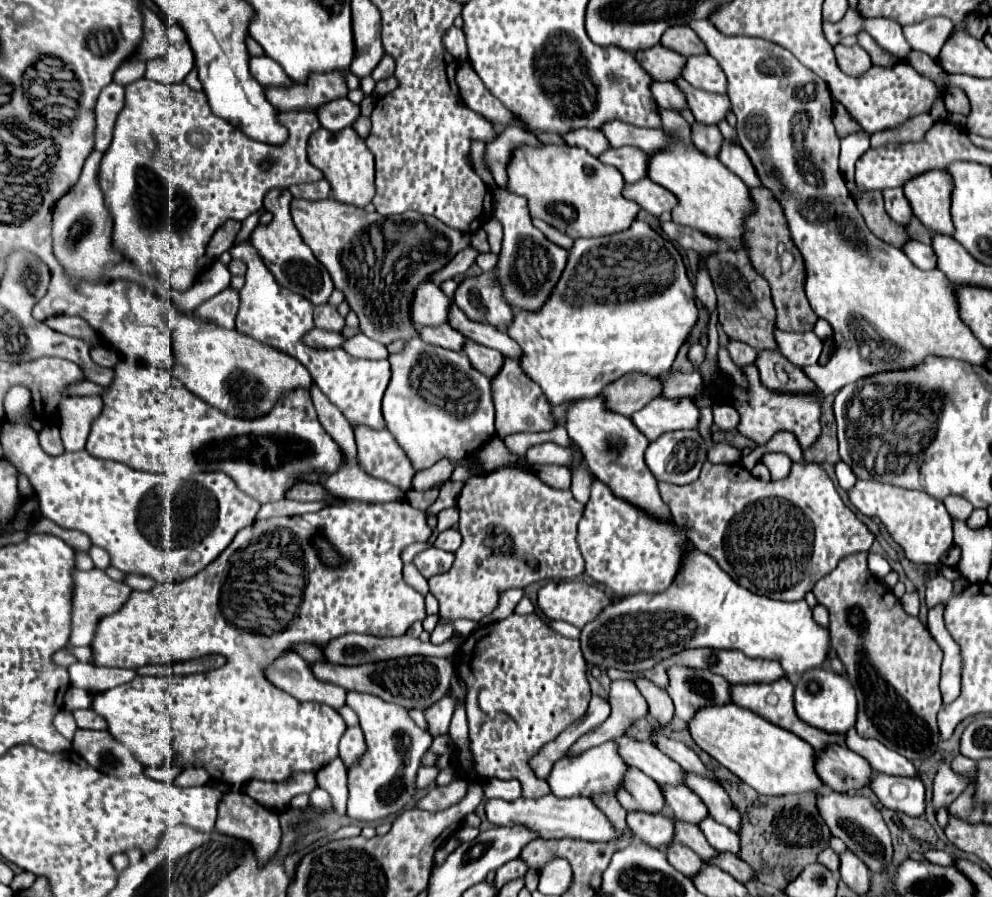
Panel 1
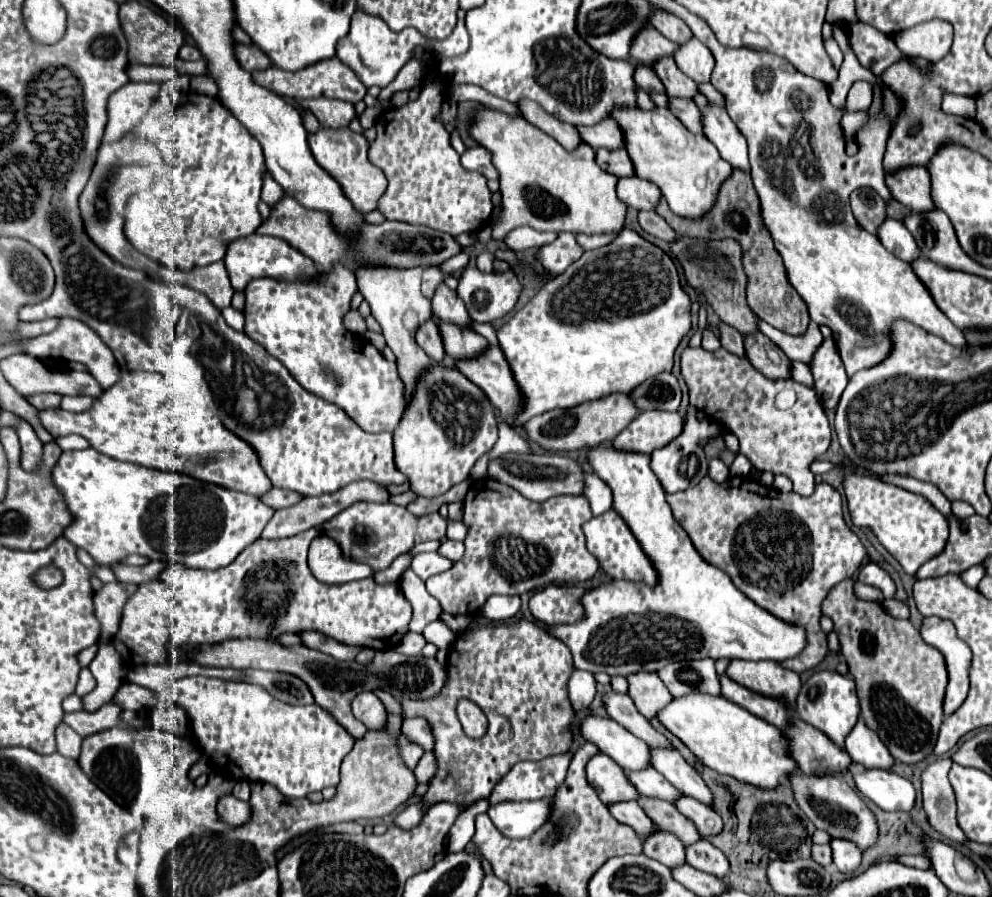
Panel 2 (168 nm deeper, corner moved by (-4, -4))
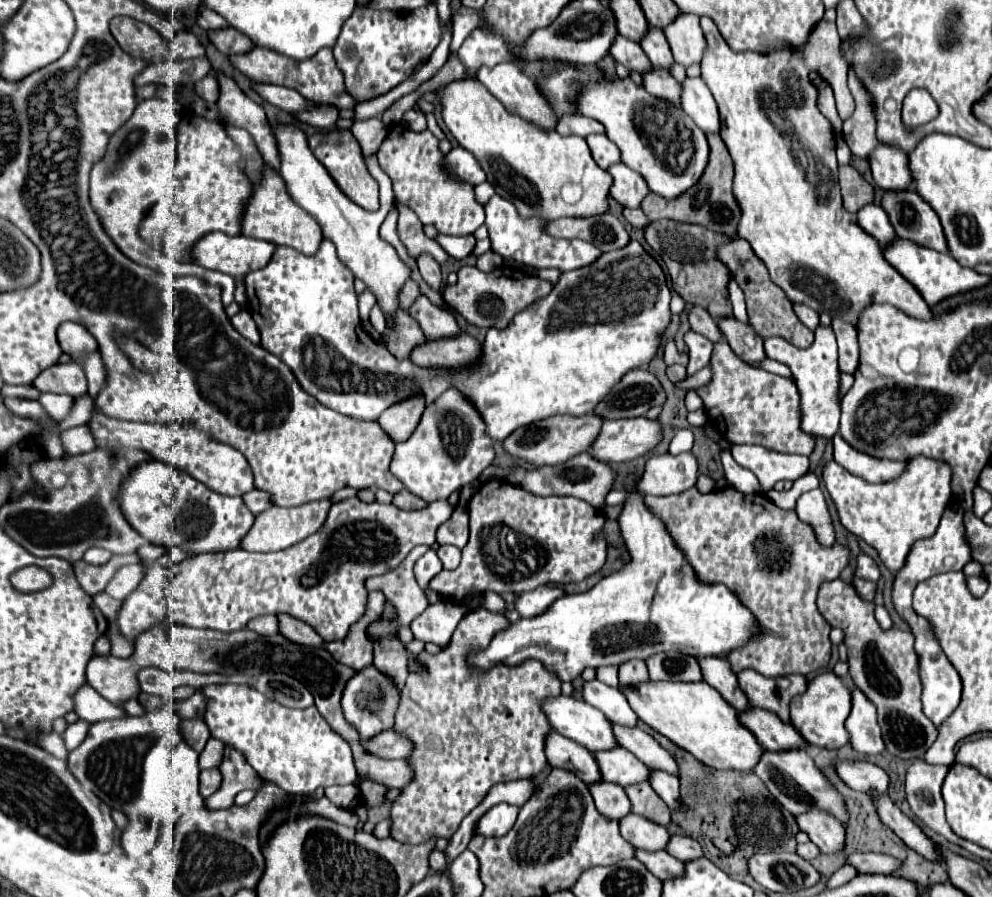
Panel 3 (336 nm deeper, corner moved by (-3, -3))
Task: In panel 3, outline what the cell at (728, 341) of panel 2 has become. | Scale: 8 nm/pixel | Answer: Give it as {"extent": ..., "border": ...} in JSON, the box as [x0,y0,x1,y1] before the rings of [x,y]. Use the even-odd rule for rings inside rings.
{"extent":[688,307,722,343],"border":[[[692,307],[688,319],[690,319],[692,331],[708,337],[712,343],[718,343],[718,341],[722,339],[722,331],[718,331],[718,329],[720,329],[718,323],[716,323],[716,321],[710,317],[710,313],[704,311],[702,307]]]}

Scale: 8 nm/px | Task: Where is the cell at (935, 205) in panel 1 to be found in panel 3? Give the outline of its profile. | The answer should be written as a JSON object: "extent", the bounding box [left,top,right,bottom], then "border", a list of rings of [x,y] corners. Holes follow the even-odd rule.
{"extent":[868,143,912,191],"border":[[[880,143],[868,157],[874,181],[886,191],[906,191],[912,185],[912,171],[908,167],[908,155],[896,147]]]}

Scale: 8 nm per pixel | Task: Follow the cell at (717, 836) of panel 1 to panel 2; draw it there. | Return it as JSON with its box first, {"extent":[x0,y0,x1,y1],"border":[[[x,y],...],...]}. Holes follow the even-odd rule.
{"extent":[675,796,721,836],"border":[[[679,796],[675,802],[677,810],[687,816],[689,820],[693,820],[695,828],[699,830],[701,836],[711,836],[721,832],[721,816],[717,816],[717,812],[713,812],[711,806],[691,798],[691,796]]]}

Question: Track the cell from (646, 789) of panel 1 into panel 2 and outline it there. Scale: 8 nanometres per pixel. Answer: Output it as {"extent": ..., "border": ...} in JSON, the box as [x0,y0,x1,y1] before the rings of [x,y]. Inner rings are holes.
{"extent":[587,754,639,804],"border":[[[595,754],[587,762],[587,782],[593,786],[603,804],[637,800],[639,796],[629,780],[625,780],[625,772],[617,766],[617,762],[609,760],[605,754]]]}

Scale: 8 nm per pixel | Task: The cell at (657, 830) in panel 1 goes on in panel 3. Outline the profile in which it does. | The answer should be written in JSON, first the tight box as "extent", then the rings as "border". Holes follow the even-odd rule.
{"extent":[590,783,632,821],"border":[[[596,783],[590,785],[590,793],[594,797],[596,809],[606,815],[608,819],[620,821],[624,815],[632,811],[632,805],[628,803],[628,795],[624,795],[624,789],[612,783]]]}

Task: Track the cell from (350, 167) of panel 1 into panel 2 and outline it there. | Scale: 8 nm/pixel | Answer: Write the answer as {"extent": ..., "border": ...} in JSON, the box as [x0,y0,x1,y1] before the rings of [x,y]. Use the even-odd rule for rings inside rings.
{"extent":[309,128,387,214],"border":[[[321,128],[309,136],[309,148],[321,168],[325,168],[343,188],[345,196],[353,202],[353,206],[367,214],[377,208],[381,194],[387,188],[385,174],[373,166],[367,158],[367,140],[363,134],[355,134],[349,128]]]}

